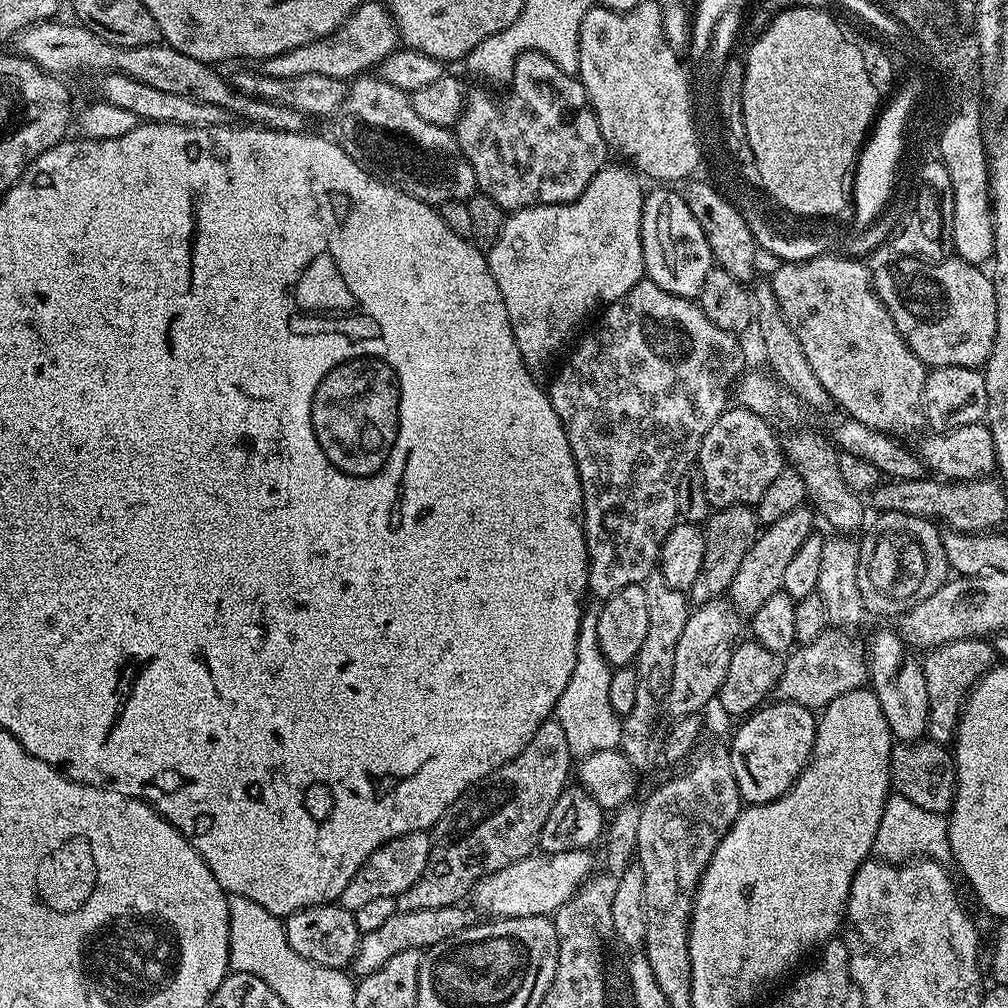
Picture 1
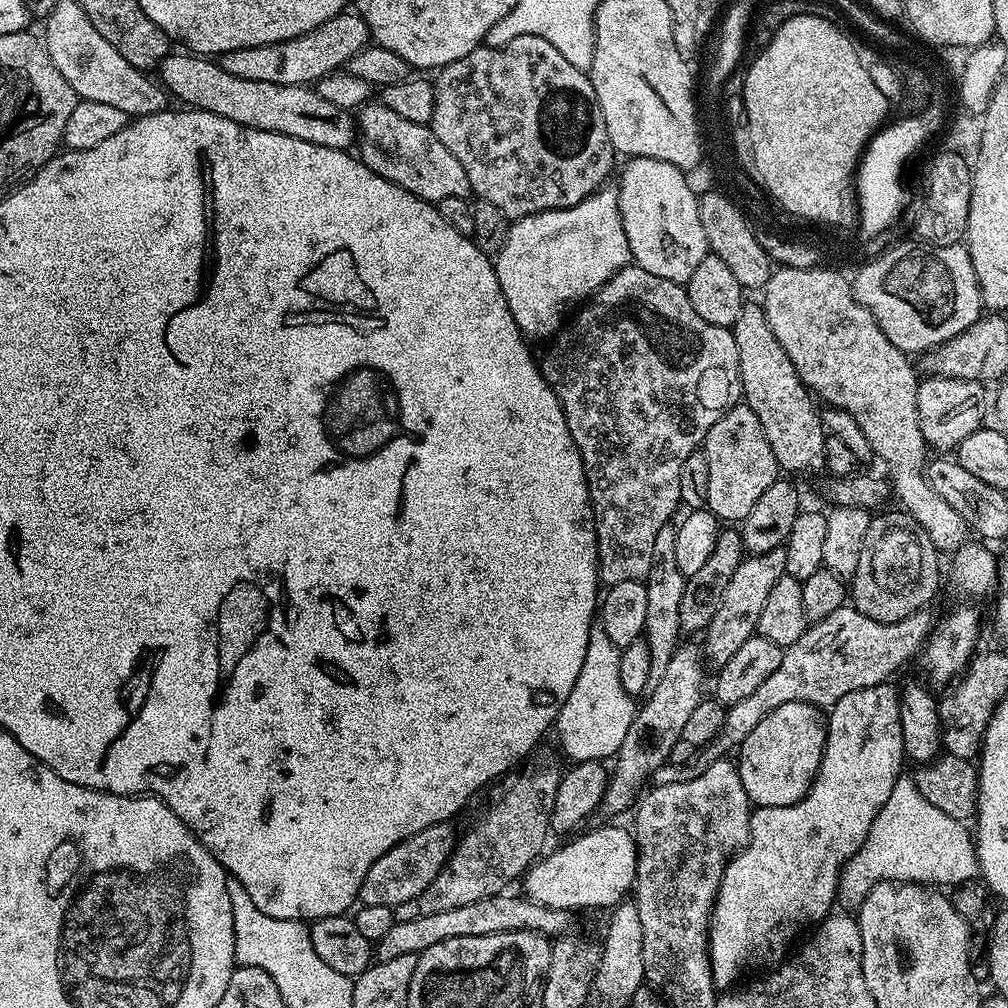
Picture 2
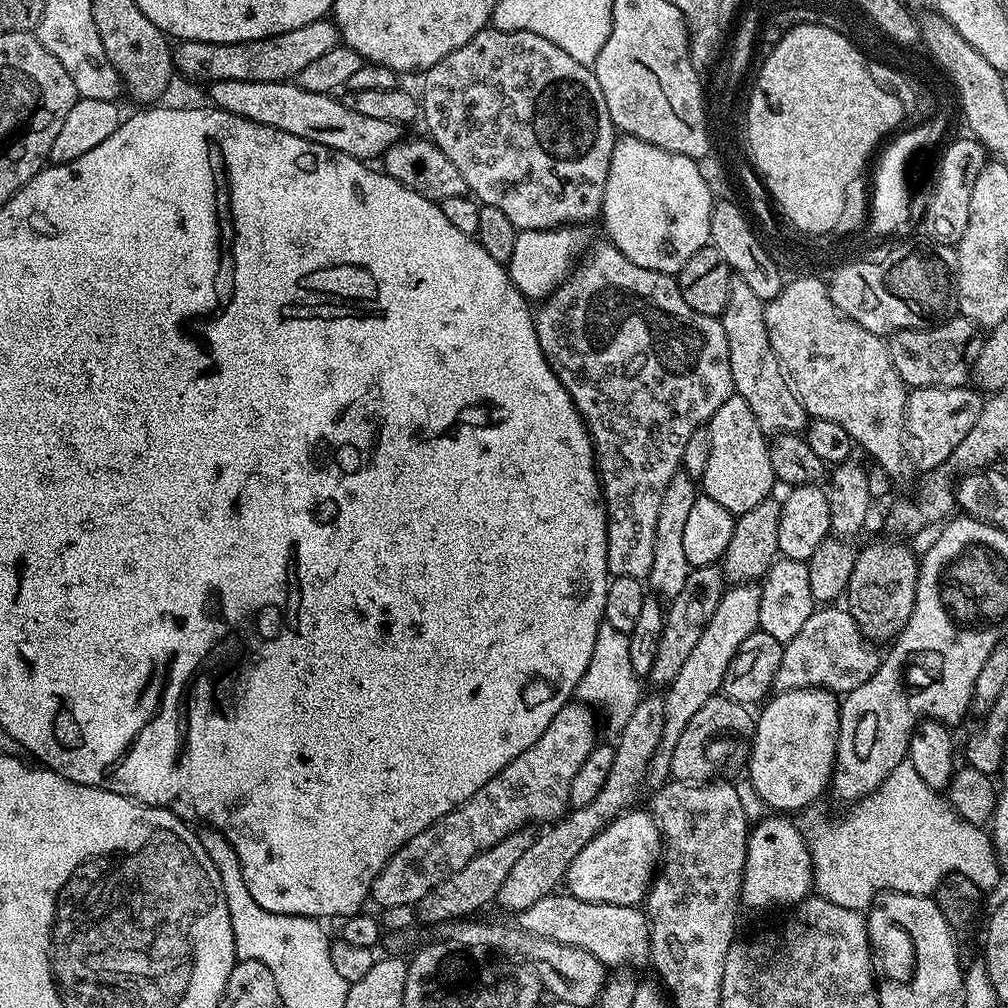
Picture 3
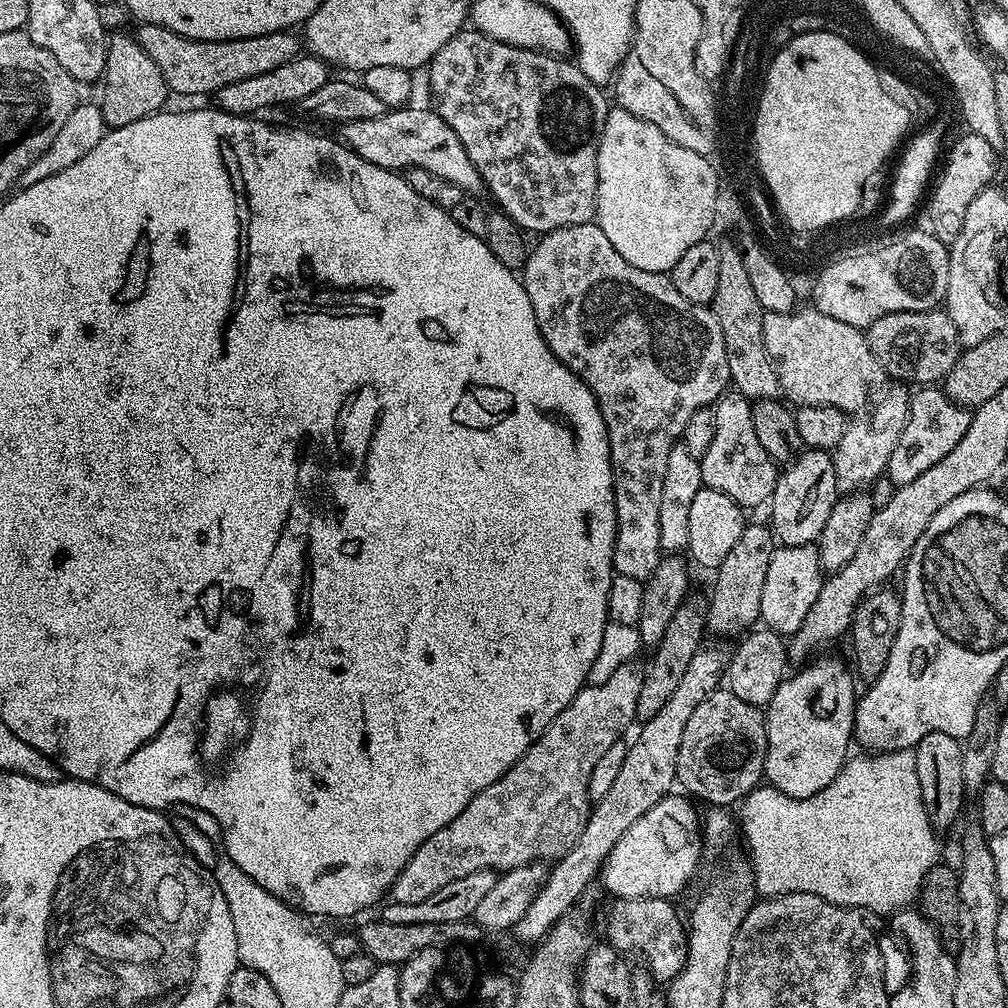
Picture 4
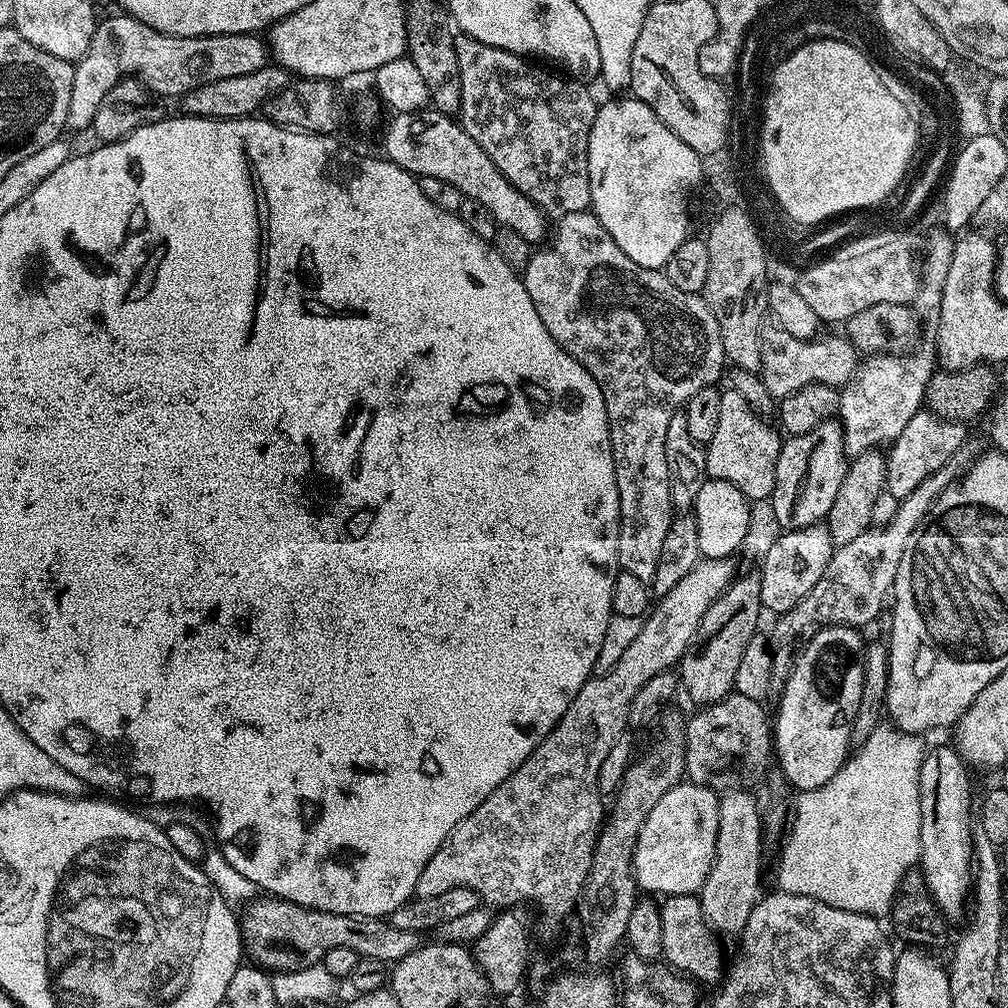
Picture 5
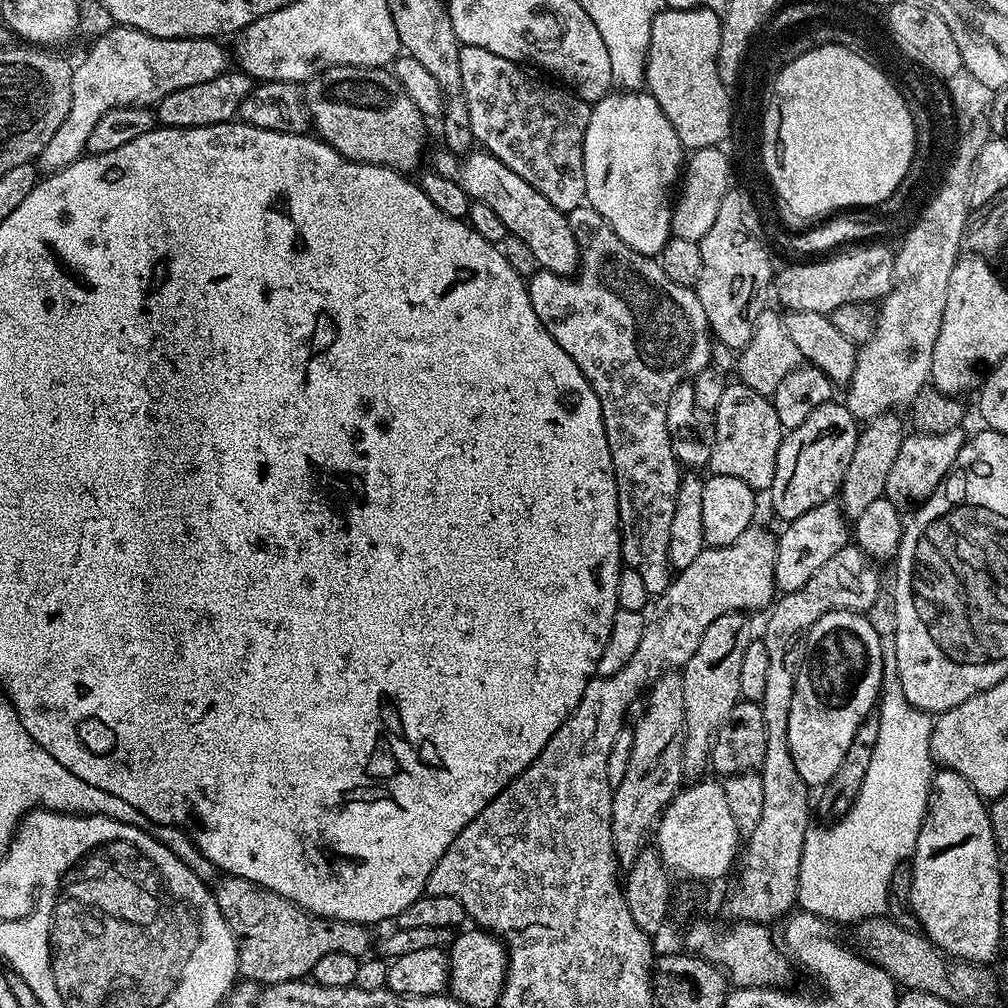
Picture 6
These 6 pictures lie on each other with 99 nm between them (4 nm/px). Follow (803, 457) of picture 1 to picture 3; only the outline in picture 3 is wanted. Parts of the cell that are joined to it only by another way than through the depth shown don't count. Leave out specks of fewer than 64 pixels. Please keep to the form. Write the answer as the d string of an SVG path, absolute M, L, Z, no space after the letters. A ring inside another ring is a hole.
M733 279L732 285L730 286L730 298L726 302L726 310L721 314L718 319L722 330L726 334L726 346L728 347L728 353L730 354L730 374L732 375L732 386L735 395L746 398L746 406L750 406L750 410L754 410L754 418L758 418L758 426L764 431L764 435L769 438L775 438L783 436L785 434L800 434L807 429L808 421L810 419L808 412L802 406L802 402L798 402L798 398L795 394L790 391L788 381L784 379L784 374L780 370L780 363L778 358L774 354L774 350L770 346L770 334L766 334L766 318L764 317L764 306L765 301L758 298L758 294L754 294L754 290L750 290L750 286L746 286L746 282L742 282L738 279Z

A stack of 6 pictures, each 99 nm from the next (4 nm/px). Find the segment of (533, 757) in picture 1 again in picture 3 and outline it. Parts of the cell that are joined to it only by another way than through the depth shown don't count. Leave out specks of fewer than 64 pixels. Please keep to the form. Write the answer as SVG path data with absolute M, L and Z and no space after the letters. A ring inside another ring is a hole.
M521 830L490 846L484 852L479 852L474 858L470 858L470 862L466 862L466 866L462 866L462 870L438 882L438 886L434 886L434 890L430 890L417 904L383 909L383 927L387 931L389 928L392 932L400 932L403 928L414 927L415 924L435 926L473 917L479 908L486 907L488 903L491 905L495 901L498 890L502 890L502 882L506 882L506 877L514 867L514 862L518 862L518 858L522 858L522 854L526 854L526 850L532 845L534 836L530 833L531 831Z

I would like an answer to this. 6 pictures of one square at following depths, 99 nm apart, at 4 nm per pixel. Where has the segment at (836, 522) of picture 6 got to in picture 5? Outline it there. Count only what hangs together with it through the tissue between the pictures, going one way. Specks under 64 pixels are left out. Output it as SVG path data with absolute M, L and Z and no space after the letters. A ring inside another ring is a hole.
M823 523L784 530L779 534L781 536L765 550L764 561L758 565L761 605L775 614L789 612L802 602L802 598L806 598L806 594L810 594L810 590L814 590L834 551L832 539Z

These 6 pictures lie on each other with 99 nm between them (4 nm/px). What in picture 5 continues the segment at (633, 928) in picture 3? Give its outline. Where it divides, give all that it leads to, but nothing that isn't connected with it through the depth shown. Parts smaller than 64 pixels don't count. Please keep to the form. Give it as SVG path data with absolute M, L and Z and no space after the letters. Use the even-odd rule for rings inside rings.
M695 895L665 896L660 904L662 914L663 959L669 968L699 982L701 985L719 985L726 975L724 952L717 933L708 927L702 906Z

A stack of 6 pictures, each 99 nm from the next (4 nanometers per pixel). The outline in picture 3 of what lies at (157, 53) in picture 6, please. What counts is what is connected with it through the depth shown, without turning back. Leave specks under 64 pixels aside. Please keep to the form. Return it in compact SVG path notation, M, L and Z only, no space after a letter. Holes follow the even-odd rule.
M325 18L312 24L298 26L298 30L286 30L286 34L271 36L265 40L243 40L237 44L215 44L186 40L174 48L174 68L177 73L192 80L249 80L250 82L288 82L299 77L310 62L322 58L338 46L335 23Z

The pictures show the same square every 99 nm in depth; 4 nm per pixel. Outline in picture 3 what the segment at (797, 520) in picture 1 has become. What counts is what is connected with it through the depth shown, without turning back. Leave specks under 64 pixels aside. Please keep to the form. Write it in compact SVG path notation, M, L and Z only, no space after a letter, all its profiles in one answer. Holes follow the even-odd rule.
M732 584L725 591L724 597L718 602L718 610L714 610L714 618L702 630L702 638L694 645L694 651L686 658L682 670L678 670L678 678L669 684L664 701L664 729L660 748L654 754L648 765L647 779L653 780L653 785L660 786L669 779L672 771L672 751L678 746L678 738L682 738L682 730L686 730L686 722L710 702L710 698L723 689L726 666L730 666L730 658L738 654L738 646L750 638L750 634L758 631L758 606L760 605L760 584Z

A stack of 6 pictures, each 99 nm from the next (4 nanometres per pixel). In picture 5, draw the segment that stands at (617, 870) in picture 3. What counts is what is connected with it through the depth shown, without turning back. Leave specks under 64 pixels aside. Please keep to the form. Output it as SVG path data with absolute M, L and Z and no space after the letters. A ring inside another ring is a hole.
M677 782L673 788L666 790L666 794L662 794L662 798L658 798L658 802L654 802L654 810L650 810L634 846L632 872L636 876L637 889L644 891L645 888L648 891L645 893L648 894L660 892L661 897L691 896L699 893L716 857L719 805L720 796L711 788L691 782Z

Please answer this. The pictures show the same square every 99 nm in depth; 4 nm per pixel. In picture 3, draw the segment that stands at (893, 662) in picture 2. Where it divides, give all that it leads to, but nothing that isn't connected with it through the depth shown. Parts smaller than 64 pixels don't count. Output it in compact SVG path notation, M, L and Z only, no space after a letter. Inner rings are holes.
M817 607L812 616L806 618L806 626L784 645L782 666L778 666L778 674L774 674L772 687L776 692L824 688L837 694L850 693L878 670L882 652L876 648L879 647L858 630L858 622L854 622L847 607Z

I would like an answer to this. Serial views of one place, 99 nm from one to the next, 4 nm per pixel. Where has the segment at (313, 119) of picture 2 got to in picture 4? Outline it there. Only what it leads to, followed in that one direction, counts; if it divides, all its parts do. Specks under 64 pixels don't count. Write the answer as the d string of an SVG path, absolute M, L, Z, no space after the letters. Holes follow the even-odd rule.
M431 107L394 108L385 110L378 118L366 118L358 122L343 125L343 143L352 151L358 153L366 162L374 162L374 166L407 170L421 168L430 170L430 174L438 174L438 178L446 178L446 182L454 182L466 194L480 194L485 191L484 179L476 169L476 164L470 162L470 154L466 154L466 146L458 142L458 136L440 115Z

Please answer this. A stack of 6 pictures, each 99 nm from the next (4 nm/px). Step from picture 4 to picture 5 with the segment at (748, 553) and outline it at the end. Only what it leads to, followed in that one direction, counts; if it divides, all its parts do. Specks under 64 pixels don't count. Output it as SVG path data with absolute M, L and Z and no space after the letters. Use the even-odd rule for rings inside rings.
M752 570L737 575L730 587L719 596L706 610L702 622L696 631L694 647L678 665L678 680L688 691L696 706L713 704L734 689L734 674L738 670L742 654L746 651L746 642L757 635L760 624L760 574Z

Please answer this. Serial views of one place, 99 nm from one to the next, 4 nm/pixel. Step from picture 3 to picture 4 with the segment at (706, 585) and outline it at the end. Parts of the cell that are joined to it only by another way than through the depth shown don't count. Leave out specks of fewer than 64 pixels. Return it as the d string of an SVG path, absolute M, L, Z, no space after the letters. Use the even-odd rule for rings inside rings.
M689 594L678 606L678 610L674 610L674 618L670 618L670 626L666 626L666 634L662 638L662 642L653 651L656 653L652 656L652 665L649 666L648 673L646 671L643 673L636 707L637 721L643 722L654 718L654 714L658 714L658 710L662 710L662 706L666 706L666 702L669 700L670 694L674 694L682 674L686 674L686 666L690 666L692 653L697 652L705 643L708 602L707 595Z

